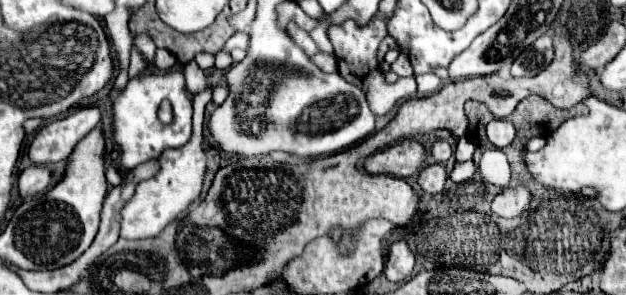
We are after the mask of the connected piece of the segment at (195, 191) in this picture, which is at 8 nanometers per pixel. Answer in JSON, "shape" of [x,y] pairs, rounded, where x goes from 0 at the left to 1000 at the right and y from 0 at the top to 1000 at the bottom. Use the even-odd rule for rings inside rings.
{"shape":[[[326,312],[319,325],[308,329],[307,458],[304,481],[291,502],[268,502],[252,536],[256,576],[236,603],[227,610],[217,631],[217,658],[201,685],[201,698],[192,719],[192,807],[201,814],[220,814],[220,807],[246,807],[252,800],[275,746],[281,746],[288,725],[294,725],[304,692],[323,658],[326,637],[326,597],[332,563],[332,529],[326,502],[326,454],[323,454],[323,414],[326,414],[326,359],[335,346],[335,319]]]}

